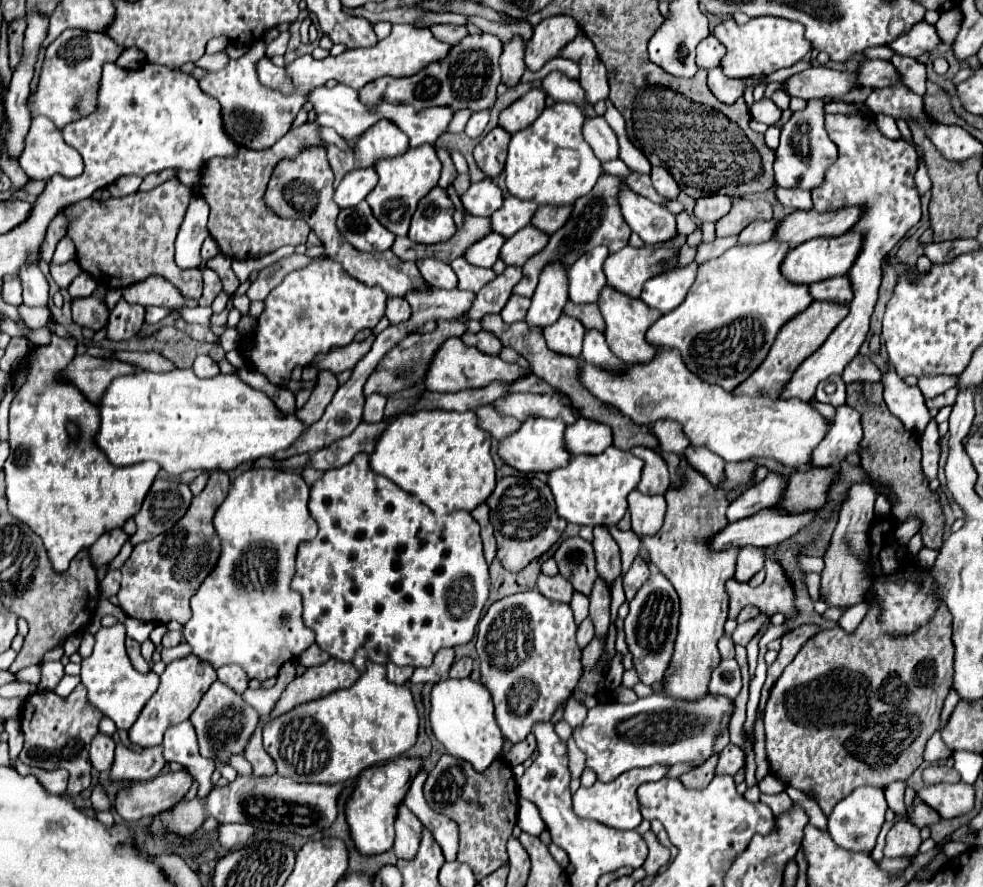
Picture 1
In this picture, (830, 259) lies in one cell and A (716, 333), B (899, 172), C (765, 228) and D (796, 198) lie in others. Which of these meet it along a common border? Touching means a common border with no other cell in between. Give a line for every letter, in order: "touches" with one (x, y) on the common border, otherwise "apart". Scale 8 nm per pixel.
A: touches (784, 276)
B: touches (860, 248)
C: apart
D: apart

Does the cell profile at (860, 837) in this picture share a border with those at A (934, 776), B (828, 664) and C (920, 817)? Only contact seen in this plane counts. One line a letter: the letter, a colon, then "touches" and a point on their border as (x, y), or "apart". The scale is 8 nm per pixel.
A: apart
B: touches (852, 791)
C: apart

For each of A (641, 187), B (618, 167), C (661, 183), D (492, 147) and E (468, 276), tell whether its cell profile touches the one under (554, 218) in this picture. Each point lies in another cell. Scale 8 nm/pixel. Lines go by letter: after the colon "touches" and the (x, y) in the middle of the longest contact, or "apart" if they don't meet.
A: touches (566, 221)
B: apart
C: apart
D: apart
E: apart

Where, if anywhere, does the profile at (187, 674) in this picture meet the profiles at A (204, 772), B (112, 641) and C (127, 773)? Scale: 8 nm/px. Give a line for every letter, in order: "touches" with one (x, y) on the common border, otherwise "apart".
A: touches (170, 726)
B: touches (145, 703)
C: touches (148, 747)

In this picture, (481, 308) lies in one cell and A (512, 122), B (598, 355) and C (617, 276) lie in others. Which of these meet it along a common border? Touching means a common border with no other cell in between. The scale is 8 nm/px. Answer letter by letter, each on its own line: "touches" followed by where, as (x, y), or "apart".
A: apart
B: apart
C: apart

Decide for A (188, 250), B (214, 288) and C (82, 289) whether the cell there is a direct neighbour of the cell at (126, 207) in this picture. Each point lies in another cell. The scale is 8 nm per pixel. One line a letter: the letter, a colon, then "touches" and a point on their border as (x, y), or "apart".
A: touches (175, 240)
B: touches (203, 283)
C: touches (91, 276)

